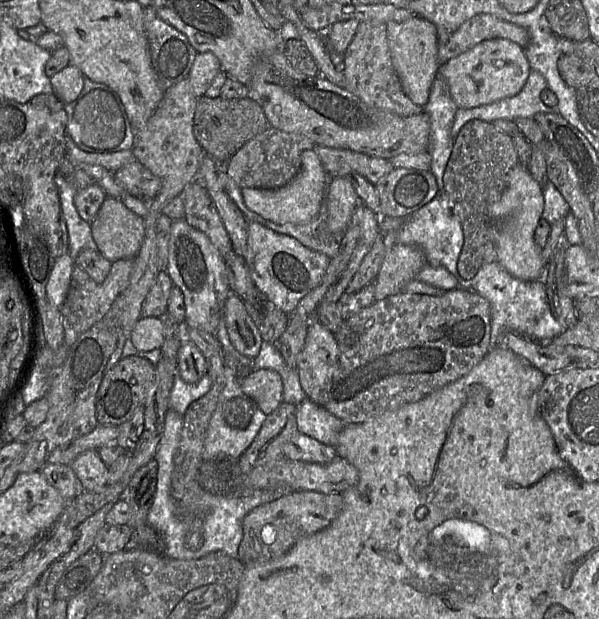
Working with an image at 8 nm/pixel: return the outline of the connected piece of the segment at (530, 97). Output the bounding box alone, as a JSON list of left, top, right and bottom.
[451,69,558,149]

